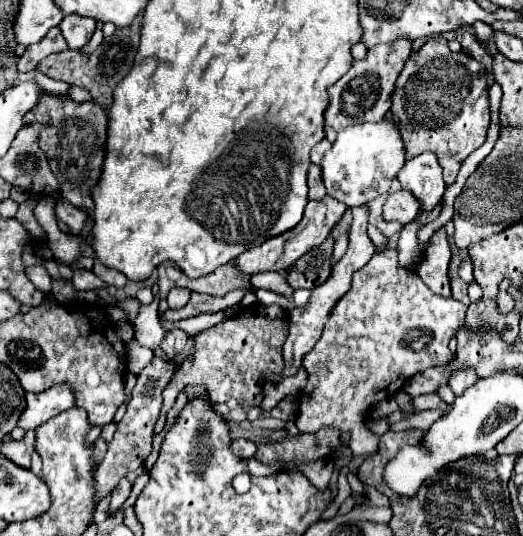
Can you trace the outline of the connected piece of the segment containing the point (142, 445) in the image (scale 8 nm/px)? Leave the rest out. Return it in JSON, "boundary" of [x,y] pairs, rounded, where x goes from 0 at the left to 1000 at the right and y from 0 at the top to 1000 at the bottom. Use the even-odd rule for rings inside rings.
{"boundary":[[[294,666],[287,674],[287,681],[264,700],[260,722],[252,726],[252,748],[245,752],[245,763],[233,778],[233,785],[226,789],[226,800],[218,808],[214,826],[207,830],[207,845],[195,856],[195,864],[184,871],[184,927],[199,931],[214,912],[222,912],[222,905],[229,901],[233,890],[241,890],[245,879],[264,875],[279,853],[291,841],[291,804],[294,793],[306,778],[306,763],[310,763],[310,729],[314,722],[325,715],[325,707],[333,703],[340,688],[337,674],[321,674],[310,666]]]}

